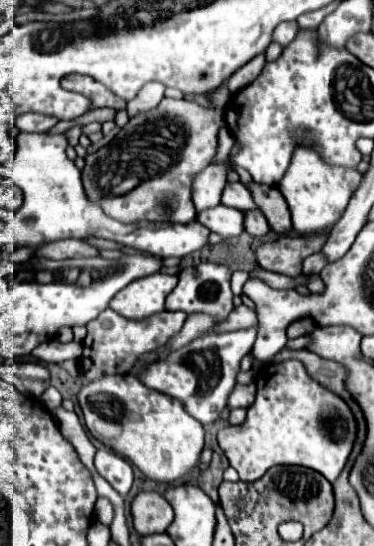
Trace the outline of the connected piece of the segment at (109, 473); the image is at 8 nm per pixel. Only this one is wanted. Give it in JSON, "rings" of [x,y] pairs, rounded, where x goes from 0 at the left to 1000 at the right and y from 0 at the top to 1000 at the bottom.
{"rings":[[[273,819],[273,822],[257,826],[251,848],[257,848],[262,866],[267,866],[326,910],[348,899],[353,881],[358,881],[358,870],[353,870],[353,852],[348,852],[332,837],[310,833],[310,830],[305,830],[299,822],[289,822],[289,819]]]}

